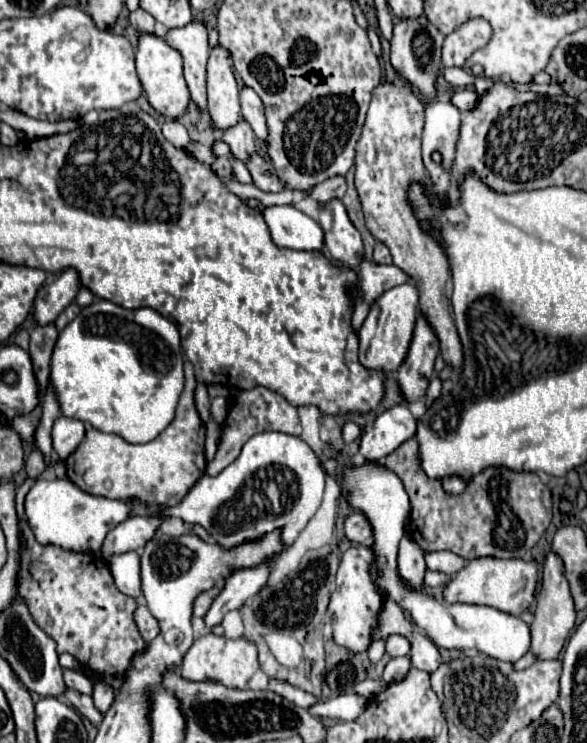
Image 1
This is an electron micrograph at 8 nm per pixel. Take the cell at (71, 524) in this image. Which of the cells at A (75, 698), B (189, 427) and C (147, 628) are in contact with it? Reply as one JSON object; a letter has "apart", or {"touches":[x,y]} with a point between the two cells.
{"A":"apart","B":{"touches":[97,495]},"C":"apart"}

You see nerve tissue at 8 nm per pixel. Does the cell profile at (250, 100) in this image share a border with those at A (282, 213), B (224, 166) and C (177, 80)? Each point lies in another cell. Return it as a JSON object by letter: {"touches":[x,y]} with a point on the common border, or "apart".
{"A":"apart","B":"apart","C":"apart"}

